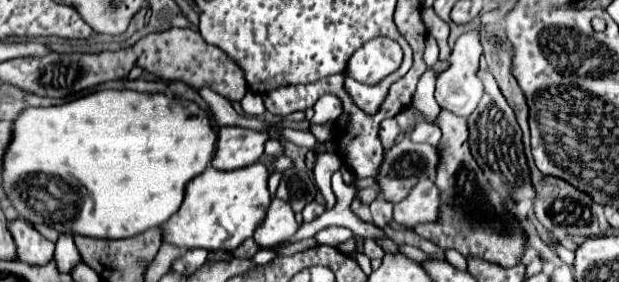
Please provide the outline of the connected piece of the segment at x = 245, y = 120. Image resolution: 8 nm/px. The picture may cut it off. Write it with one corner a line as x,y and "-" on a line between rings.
202,88
200,90
200,96
204,98
204,102
208,104
208,110
214,118
214,122
218,126
224,126
224,124
236,124
236,126
246,126
246,128
252,128
252,130
264,130
264,132
270,132
270,126
258,118
250,118
250,116
240,116
236,114
236,110
232,108
232,102
222,98
220,94
216,94
214,90
208,90
208,88

